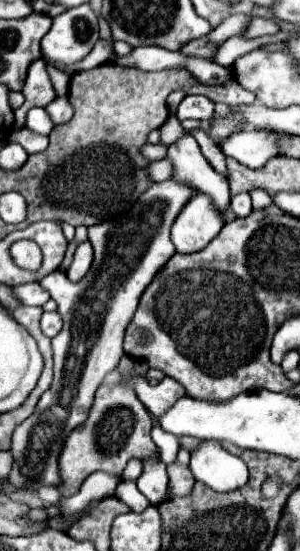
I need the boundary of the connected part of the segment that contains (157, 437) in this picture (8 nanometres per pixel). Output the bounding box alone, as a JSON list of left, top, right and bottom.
[152,425,180,465]

